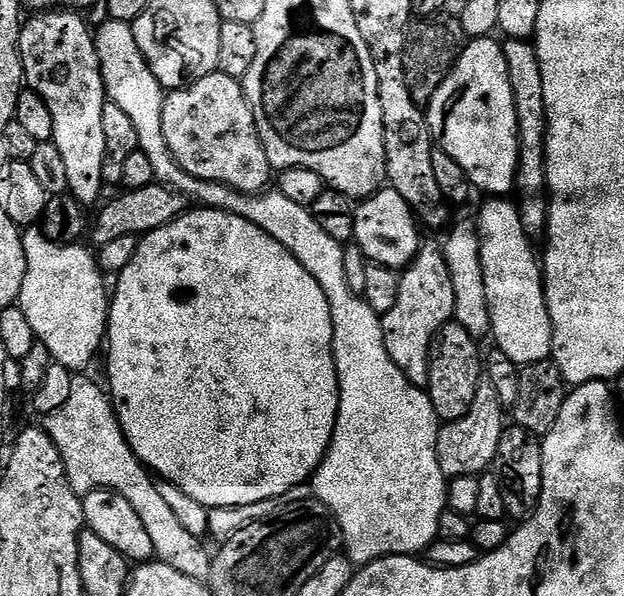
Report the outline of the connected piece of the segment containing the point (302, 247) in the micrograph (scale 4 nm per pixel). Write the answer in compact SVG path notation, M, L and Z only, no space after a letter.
M108 19L96 29L95 39L97 42L99 62L101 63L101 77L105 83L106 97L108 97L112 104L119 106L119 110L125 111L127 113L127 118L131 118L131 123L135 125L138 149L143 154L147 154L147 158L151 161L151 166L155 169L155 174L157 175L156 183L166 184L168 188L175 189L179 194L185 196L186 201L193 203L194 200L194 205L210 208L211 210L223 210L227 214L235 214L236 216L247 218L247 222L251 222L252 224L258 224L264 232L271 234L271 238L275 238L275 242L287 246L287 250L291 250L291 254L295 254L295 258L299 258L303 270L307 270L307 274L311 274L311 278L315 278L315 282L319 282L323 294L327 294L327 306L331 306L331 322L333 323L333 357L335 358L335 370L337 371L337 381L339 382L339 390L341 393L339 394L339 414L335 422L333 441L329 443L329 453L323 457L321 465L317 467L317 471L314 472L311 477L311 492L316 499L329 507L329 511L333 514L333 519L337 521L337 526L341 530L344 555L348 556L349 559L353 561L354 565L364 566L376 560L381 560L384 556L413 556L414 554L424 553L429 545L432 544L434 540L438 539L437 531L439 530L439 518L447 510L447 477L443 474L443 470L439 466L439 458L437 457L439 421L435 414L435 406L431 406L431 398L429 397L428 391L424 388L415 387L415 385L401 373L399 366L395 366L395 362L391 362L391 354L387 354L387 346L383 342L381 317L378 316L375 310L371 310L371 306L367 301L358 295L358 293L351 290L351 286L347 286L347 269L343 266L346 245L335 242L335 238L331 238L331 234L326 234L323 230L323 226L319 226L319 222L315 222L312 211L303 206L299 206L299 202L291 202L291 198L287 198L287 194L283 194L276 190L266 190L256 194L251 192L237 192L231 186L223 186L215 182L207 182L203 178L189 176L187 170L183 170L183 166L179 166L175 162L175 158L167 146L167 138L163 138L163 106L165 105L167 92L155 78L151 66L147 66L147 62L139 50L139 42L135 42L132 23L124 20Z

